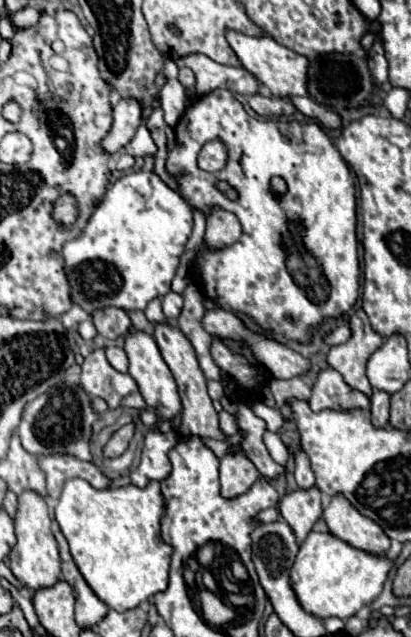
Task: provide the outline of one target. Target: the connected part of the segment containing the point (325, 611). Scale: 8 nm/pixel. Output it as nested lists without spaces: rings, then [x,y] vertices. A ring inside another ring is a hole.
[[[311,531],[299,547],[289,579],[299,605],[307,613],[319,619],[329,619],[329,617],[349,619],[357,615],[361,607],[373,603],[379,597],[391,565],[393,563],[387,557],[367,555],[343,543],[341,539],[335,539],[335,535],[331,533]]]

